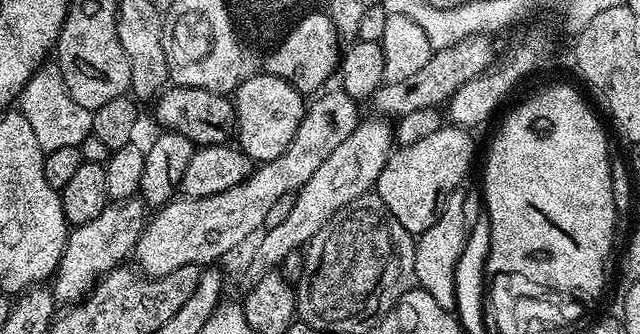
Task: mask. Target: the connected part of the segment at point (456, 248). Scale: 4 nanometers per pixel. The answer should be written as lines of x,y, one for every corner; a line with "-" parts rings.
458,189
449,194
445,200
435,225
427,229
416,240
415,273
416,286
422,291
431,293
443,309
456,312
455,267
463,253
464,245
468,240
470,224
465,223
465,195
464,190

